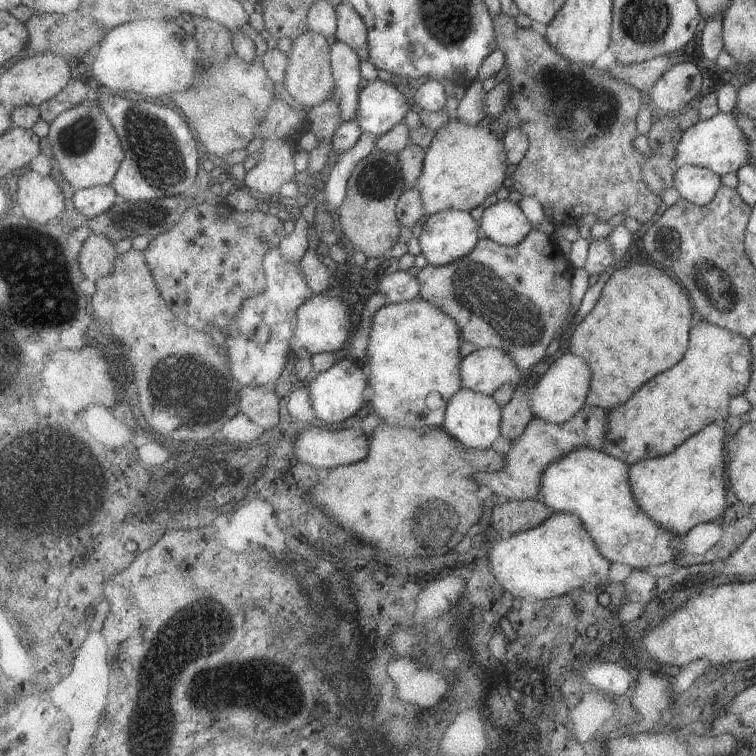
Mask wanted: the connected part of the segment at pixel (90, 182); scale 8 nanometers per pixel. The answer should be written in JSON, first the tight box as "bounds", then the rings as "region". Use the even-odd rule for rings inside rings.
{"bounds":[47,96,126,191],"region":[[[93,96],[92,99],[70,108],[51,123],[47,138],[52,146],[53,157],[58,163],[58,172],[61,172],[67,185],[75,191],[112,185],[126,160],[120,135],[111,120],[104,115],[100,102],[93,99]]]}

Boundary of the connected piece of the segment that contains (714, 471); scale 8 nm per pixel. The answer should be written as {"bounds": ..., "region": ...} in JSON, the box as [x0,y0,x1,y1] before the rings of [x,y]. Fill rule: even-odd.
{"bounds":[630,423,728,537],"region":[[[711,423],[701,428],[699,432],[689,435],[677,448],[673,449],[673,452],[630,464],[630,489],[634,495],[634,501],[644,514],[679,537],[695,525],[708,523],[723,516],[728,489],[725,460],[723,460],[723,454],[726,453],[724,436],[724,428]]]}

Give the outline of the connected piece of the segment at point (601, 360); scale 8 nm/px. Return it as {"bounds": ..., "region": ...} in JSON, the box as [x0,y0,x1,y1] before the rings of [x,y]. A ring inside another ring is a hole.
{"bounds":[570,264,691,410],"region":[[[632,264],[614,270],[603,284],[595,308],[583,318],[581,324],[572,327],[575,330],[570,338],[570,352],[583,357],[590,365],[590,390],[585,404],[611,410],[626,403],[643,382],[681,360],[687,350],[687,332],[691,326],[691,306],[687,306],[683,288],[671,276],[655,270],[651,264]]]}

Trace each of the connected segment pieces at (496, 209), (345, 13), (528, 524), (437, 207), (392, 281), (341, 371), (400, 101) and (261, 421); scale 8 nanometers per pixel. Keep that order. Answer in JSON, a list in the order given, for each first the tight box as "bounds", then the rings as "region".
[{"bounds":[479,199,555,246],"region":[[[506,199],[501,202],[497,201],[496,204],[487,207],[484,210],[479,224],[486,238],[506,246],[517,246],[517,244],[522,244],[523,240],[526,240],[527,236],[530,236],[533,230],[541,230],[541,232],[545,232],[547,235],[554,234],[555,232],[555,224],[548,217],[545,216],[539,224],[533,224],[531,220],[525,216],[525,212],[519,208],[517,202]]]},{"bounds":[335,1,369,60],"region":[[[344,1],[336,8],[338,10],[338,31],[335,39],[355,48],[362,60],[369,59],[368,26],[365,19],[349,2]]]},{"bounds":[492,499,553,535],"region":[[[527,499],[524,501],[507,501],[506,503],[497,502],[492,511],[492,529],[498,532],[507,530],[513,535],[530,531],[531,529],[541,526],[552,515],[553,510],[550,506],[539,499]]]},{"bounds":[417,119,509,216],"region":[[[453,119],[437,131],[436,138],[431,147],[426,150],[423,175],[420,177],[417,189],[421,192],[425,206],[426,216],[447,210],[470,211],[477,206],[482,206],[487,196],[495,195],[501,188],[509,183],[507,176],[506,144],[503,140],[503,132],[492,125],[485,127],[477,125],[469,126],[461,120]]]},{"bounds":[378,270,422,303],"region":[[[401,270],[385,274],[380,279],[378,290],[387,296],[388,303],[413,301],[422,294],[418,276]]]},{"bounds":[310,360,370,424],"region":[[[343,360],[326,370],[319,373],[310,384],[311,398],[313,406],[317,411],[318,418],[325,420],[329,424],[339,424],[351,416],[355,416],[363,406],[366,405],[365,392],[367,392],[367,386],[370,385],[370,380],[367,374],[363,372],[361,364],[353,360]]]},{"bounds":[356,79,411,138],"region":[[[377,79],[360,92],[360,107],[356,122],[363,133],[381,138],[397,124],[403,123],[411,106],[397,84]]]},{"bounds":[239,385,281,428],"region":[[[245,385],[242,388],[239,406],[241,413],[245,413],[255,424],[263,428],[275,428],[281,422],[279,396],[271,386]]]}]

